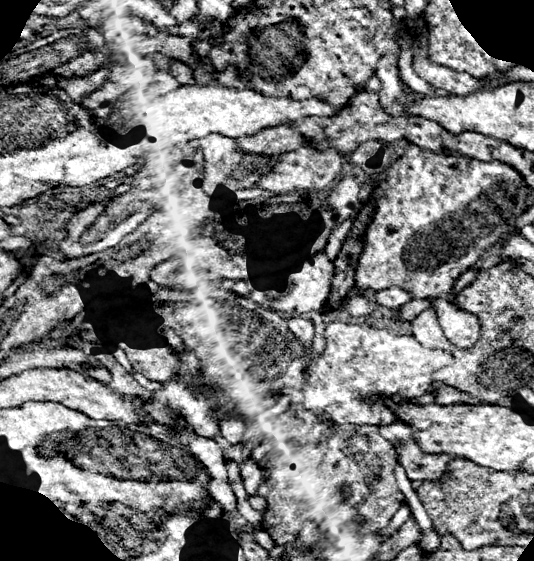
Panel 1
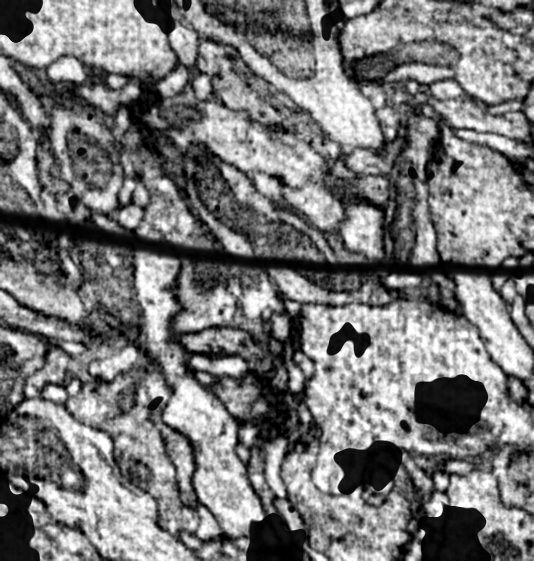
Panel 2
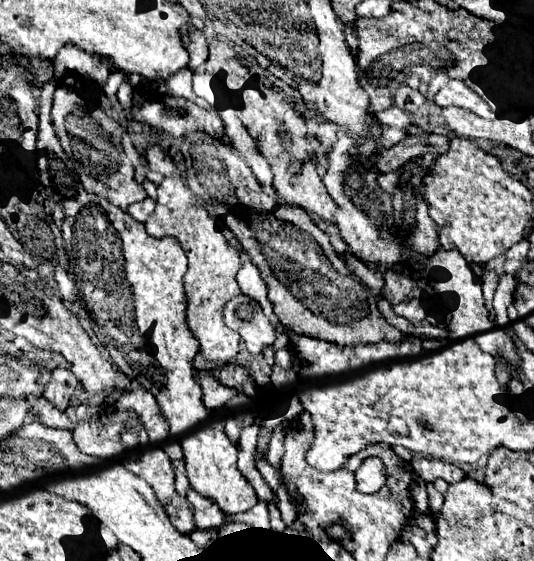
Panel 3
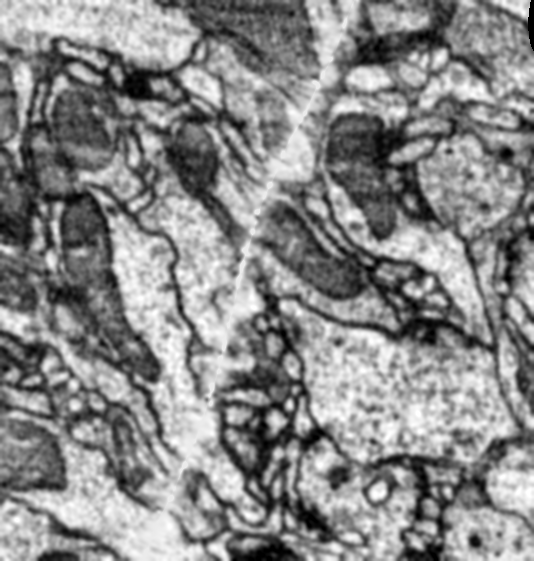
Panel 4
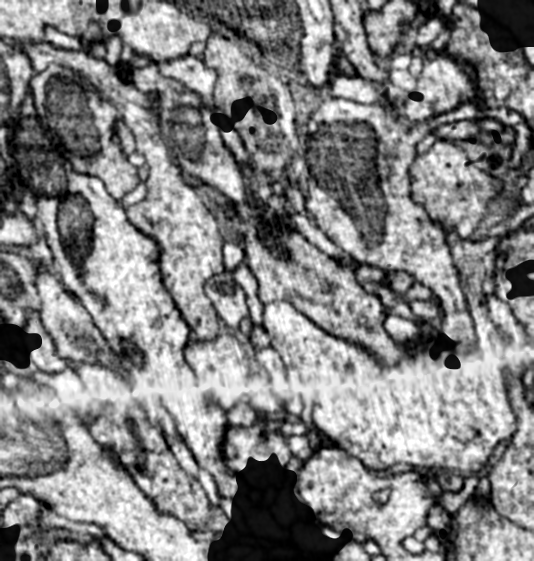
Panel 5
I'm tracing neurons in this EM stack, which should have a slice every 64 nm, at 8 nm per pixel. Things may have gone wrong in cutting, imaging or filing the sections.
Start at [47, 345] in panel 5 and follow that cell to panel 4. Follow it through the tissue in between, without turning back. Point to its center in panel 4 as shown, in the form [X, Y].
[56, 375]

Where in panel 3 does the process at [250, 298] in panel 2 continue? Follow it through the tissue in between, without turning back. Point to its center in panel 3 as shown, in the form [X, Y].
[243, 315]

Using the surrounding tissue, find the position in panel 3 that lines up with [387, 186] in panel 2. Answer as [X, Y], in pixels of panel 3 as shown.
[392, 187]

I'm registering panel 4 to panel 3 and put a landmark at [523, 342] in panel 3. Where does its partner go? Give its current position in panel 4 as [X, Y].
[528, 344]

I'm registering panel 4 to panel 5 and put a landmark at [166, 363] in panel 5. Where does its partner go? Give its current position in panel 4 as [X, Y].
[172, 368]

